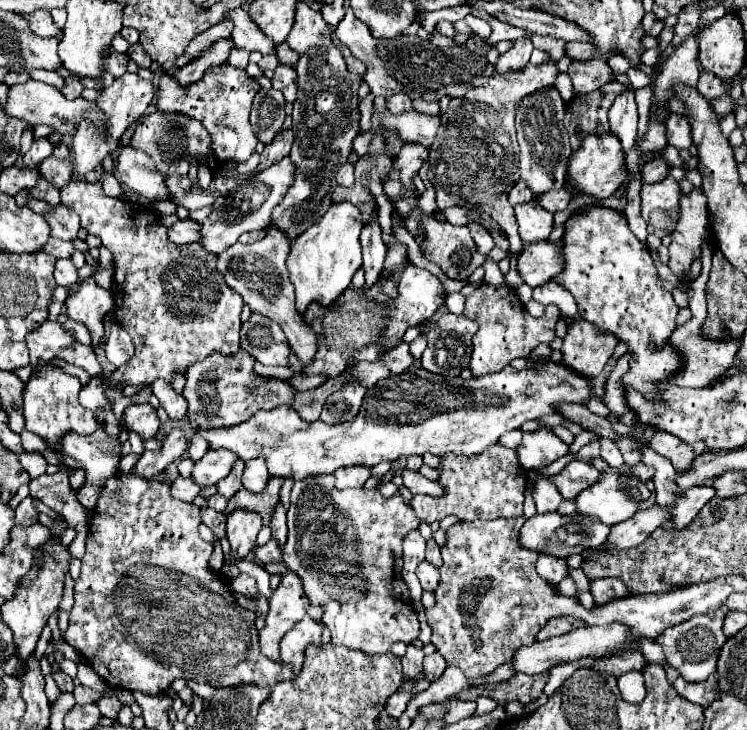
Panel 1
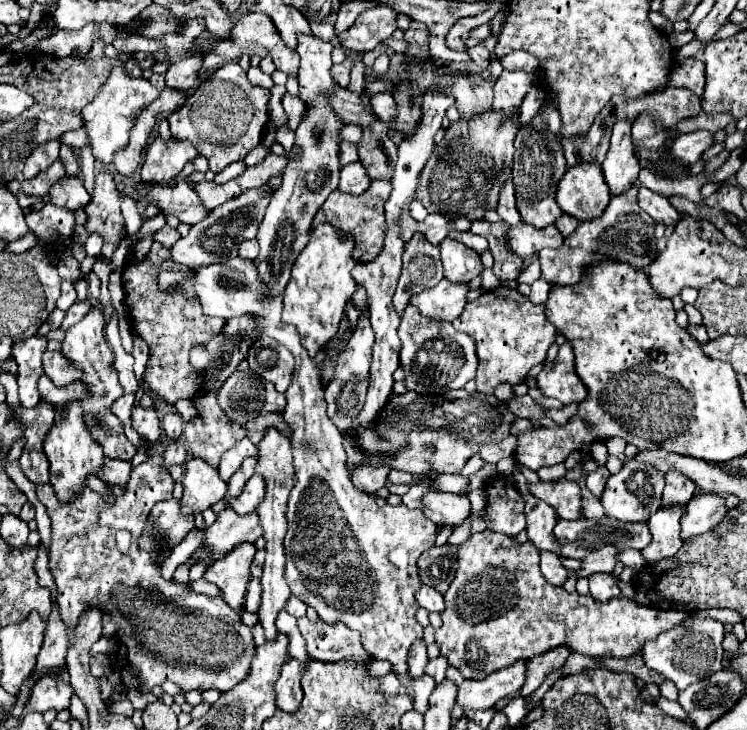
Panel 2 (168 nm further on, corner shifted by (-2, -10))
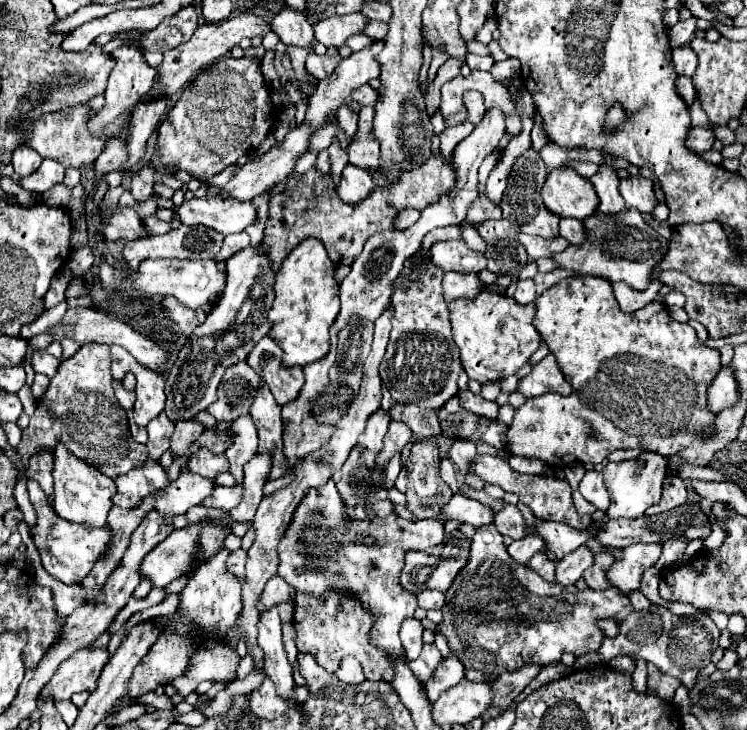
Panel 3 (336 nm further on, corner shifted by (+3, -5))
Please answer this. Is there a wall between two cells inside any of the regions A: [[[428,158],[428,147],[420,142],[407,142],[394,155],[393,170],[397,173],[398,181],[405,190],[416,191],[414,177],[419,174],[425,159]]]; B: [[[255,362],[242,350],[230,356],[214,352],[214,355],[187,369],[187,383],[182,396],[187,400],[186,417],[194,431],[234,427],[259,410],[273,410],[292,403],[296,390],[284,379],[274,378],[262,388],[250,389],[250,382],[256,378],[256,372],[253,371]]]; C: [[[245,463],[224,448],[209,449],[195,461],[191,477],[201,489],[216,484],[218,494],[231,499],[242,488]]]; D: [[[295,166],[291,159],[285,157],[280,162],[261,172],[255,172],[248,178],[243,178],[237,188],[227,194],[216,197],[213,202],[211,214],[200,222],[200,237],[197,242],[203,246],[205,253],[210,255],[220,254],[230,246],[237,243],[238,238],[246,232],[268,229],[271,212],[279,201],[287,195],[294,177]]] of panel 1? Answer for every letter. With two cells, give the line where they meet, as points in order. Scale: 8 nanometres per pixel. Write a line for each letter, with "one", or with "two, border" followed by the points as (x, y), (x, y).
A: one
B: one
C: two, border (238, 459), (232, 465), (230, 472), (216, 484)
D: one

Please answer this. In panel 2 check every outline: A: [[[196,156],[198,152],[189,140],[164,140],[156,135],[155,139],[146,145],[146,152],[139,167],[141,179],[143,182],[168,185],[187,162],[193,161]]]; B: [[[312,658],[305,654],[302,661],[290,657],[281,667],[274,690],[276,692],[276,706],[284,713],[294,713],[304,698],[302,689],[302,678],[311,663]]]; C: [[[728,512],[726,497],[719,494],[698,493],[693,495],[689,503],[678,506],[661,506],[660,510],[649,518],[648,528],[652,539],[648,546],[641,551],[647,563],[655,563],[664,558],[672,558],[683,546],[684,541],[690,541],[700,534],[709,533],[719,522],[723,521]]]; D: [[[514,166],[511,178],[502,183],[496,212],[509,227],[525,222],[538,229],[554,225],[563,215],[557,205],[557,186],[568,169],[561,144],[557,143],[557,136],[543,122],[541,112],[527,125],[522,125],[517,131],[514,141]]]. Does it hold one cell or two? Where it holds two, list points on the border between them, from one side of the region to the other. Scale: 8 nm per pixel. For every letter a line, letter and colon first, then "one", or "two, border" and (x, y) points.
A: one
B: one
C: two, border (686, 505), (685, 511), (680, 517), (680, 537), (684, 540)
D: two, border (511, 178), (516, 208), (522, 221)

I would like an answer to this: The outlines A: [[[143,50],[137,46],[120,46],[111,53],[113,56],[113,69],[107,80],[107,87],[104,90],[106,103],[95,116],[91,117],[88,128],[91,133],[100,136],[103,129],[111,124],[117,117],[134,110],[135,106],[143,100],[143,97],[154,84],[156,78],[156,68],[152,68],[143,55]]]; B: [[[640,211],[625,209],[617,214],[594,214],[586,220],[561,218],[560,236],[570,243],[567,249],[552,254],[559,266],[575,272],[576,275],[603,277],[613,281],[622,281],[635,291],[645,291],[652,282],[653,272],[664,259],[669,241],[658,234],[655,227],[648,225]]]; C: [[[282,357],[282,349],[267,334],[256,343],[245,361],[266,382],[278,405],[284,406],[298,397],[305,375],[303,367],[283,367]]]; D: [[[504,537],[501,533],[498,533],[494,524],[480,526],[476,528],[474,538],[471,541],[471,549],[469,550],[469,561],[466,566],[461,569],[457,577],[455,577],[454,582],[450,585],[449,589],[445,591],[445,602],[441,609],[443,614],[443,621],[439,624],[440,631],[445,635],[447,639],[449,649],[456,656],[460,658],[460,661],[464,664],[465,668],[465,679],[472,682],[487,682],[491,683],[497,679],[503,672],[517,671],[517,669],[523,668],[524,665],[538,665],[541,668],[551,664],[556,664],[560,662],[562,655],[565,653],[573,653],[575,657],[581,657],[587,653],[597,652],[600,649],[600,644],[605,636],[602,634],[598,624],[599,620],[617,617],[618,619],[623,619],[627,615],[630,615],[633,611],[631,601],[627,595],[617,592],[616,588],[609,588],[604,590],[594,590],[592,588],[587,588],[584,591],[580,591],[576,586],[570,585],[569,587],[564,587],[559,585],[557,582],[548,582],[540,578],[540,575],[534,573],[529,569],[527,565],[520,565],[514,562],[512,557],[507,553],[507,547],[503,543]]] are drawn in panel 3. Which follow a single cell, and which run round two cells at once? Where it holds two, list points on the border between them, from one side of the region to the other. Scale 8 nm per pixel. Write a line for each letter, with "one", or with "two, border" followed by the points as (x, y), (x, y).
A: one
B: two, border (584, 220), (583, 226), (586, 239), (582, 244), (570, 244)
C: one
D: one

